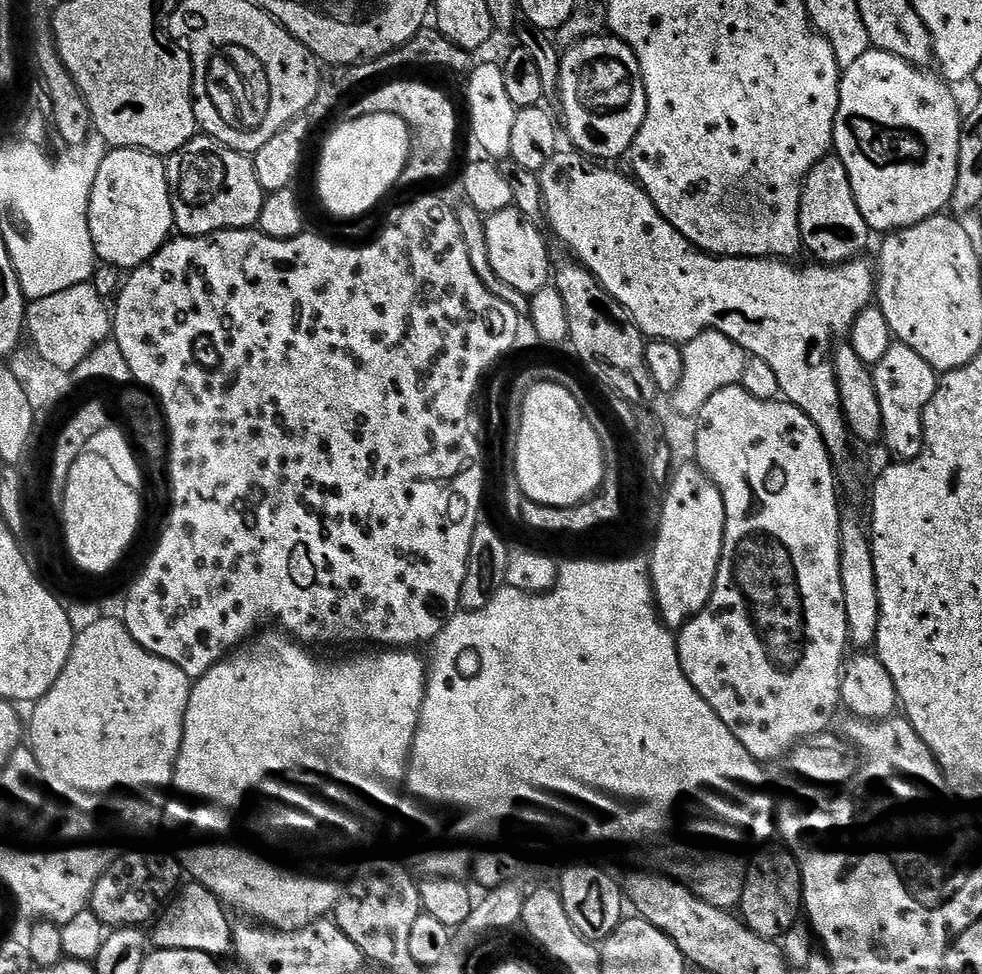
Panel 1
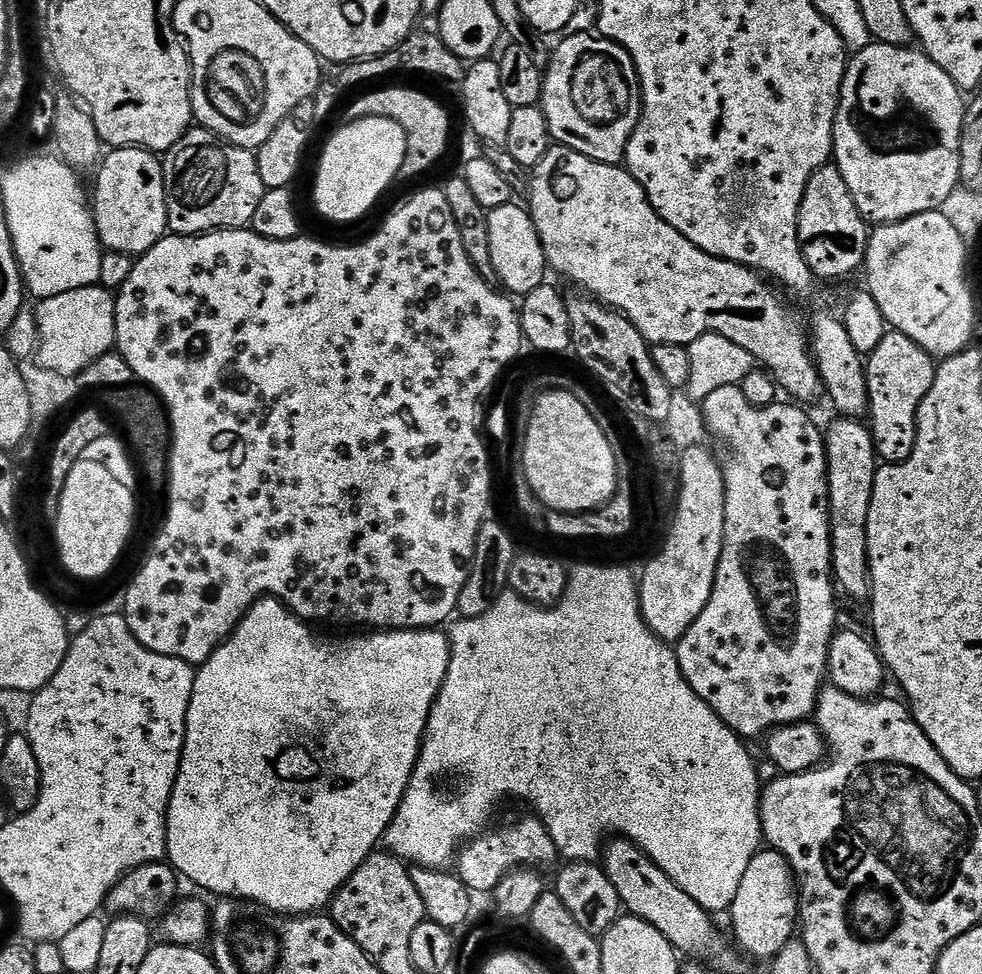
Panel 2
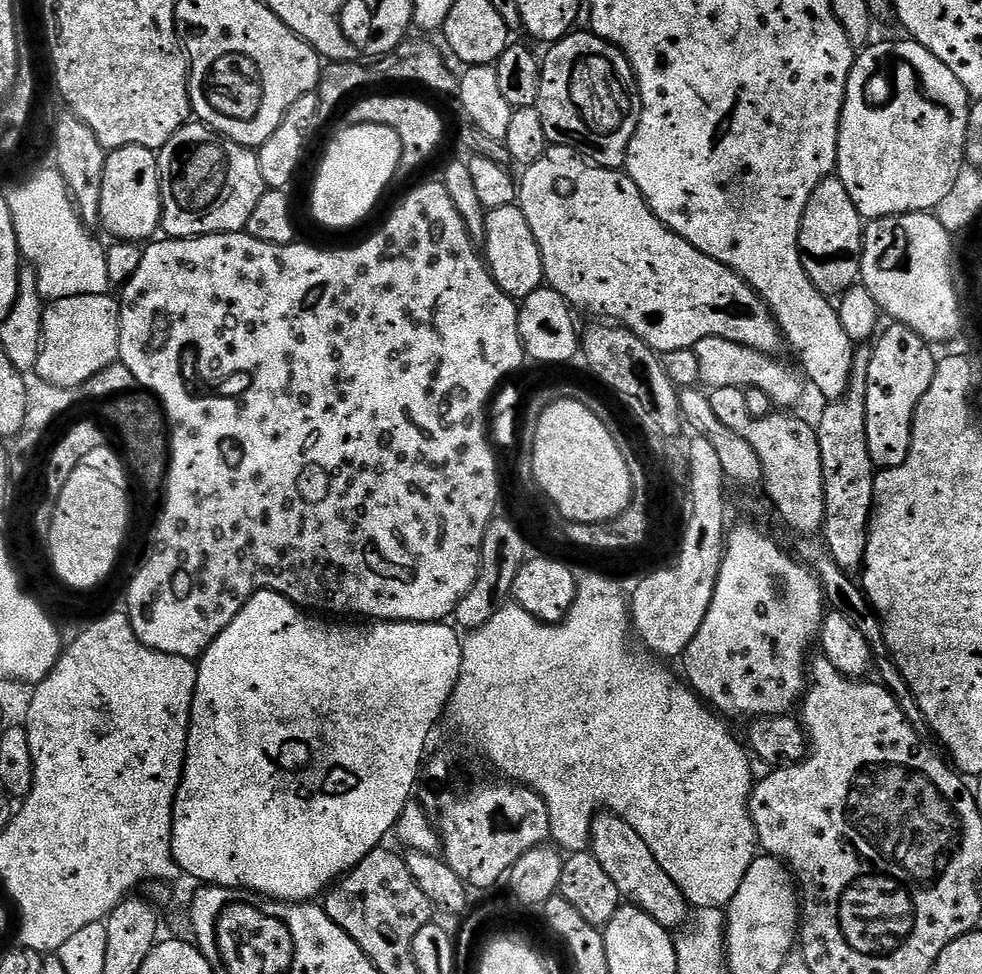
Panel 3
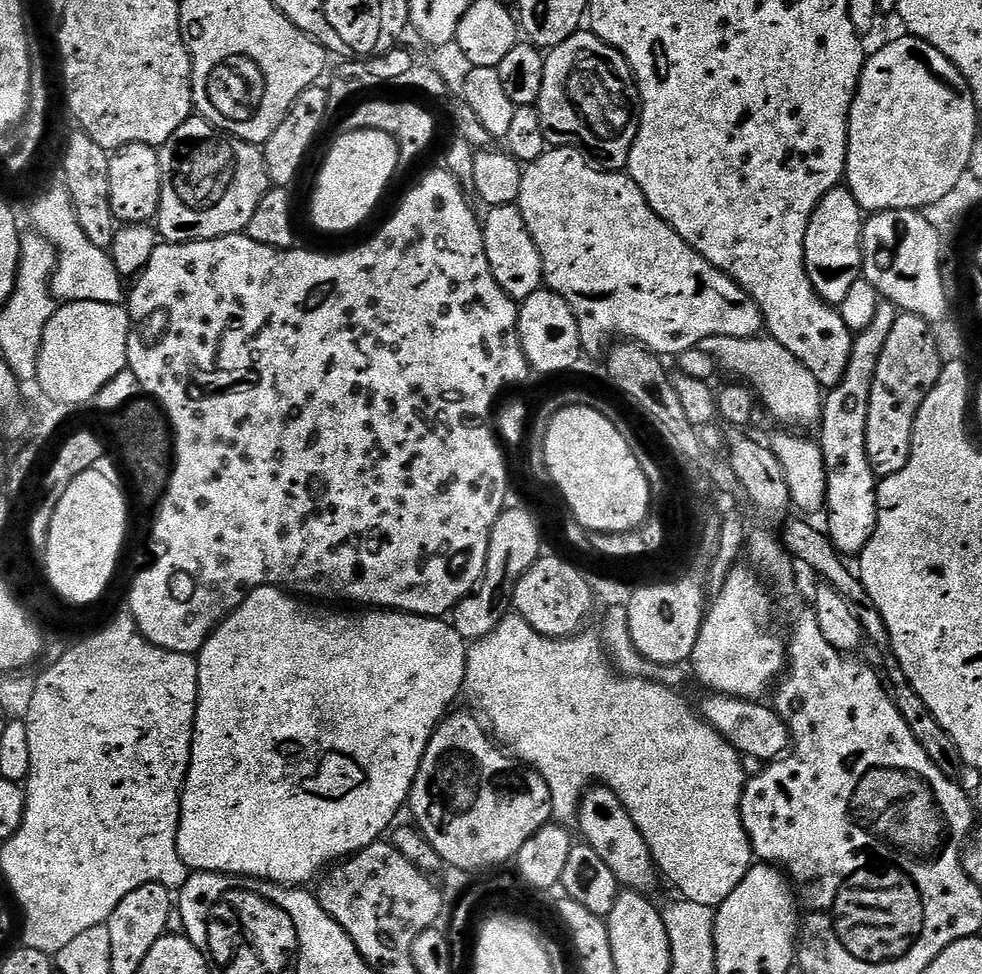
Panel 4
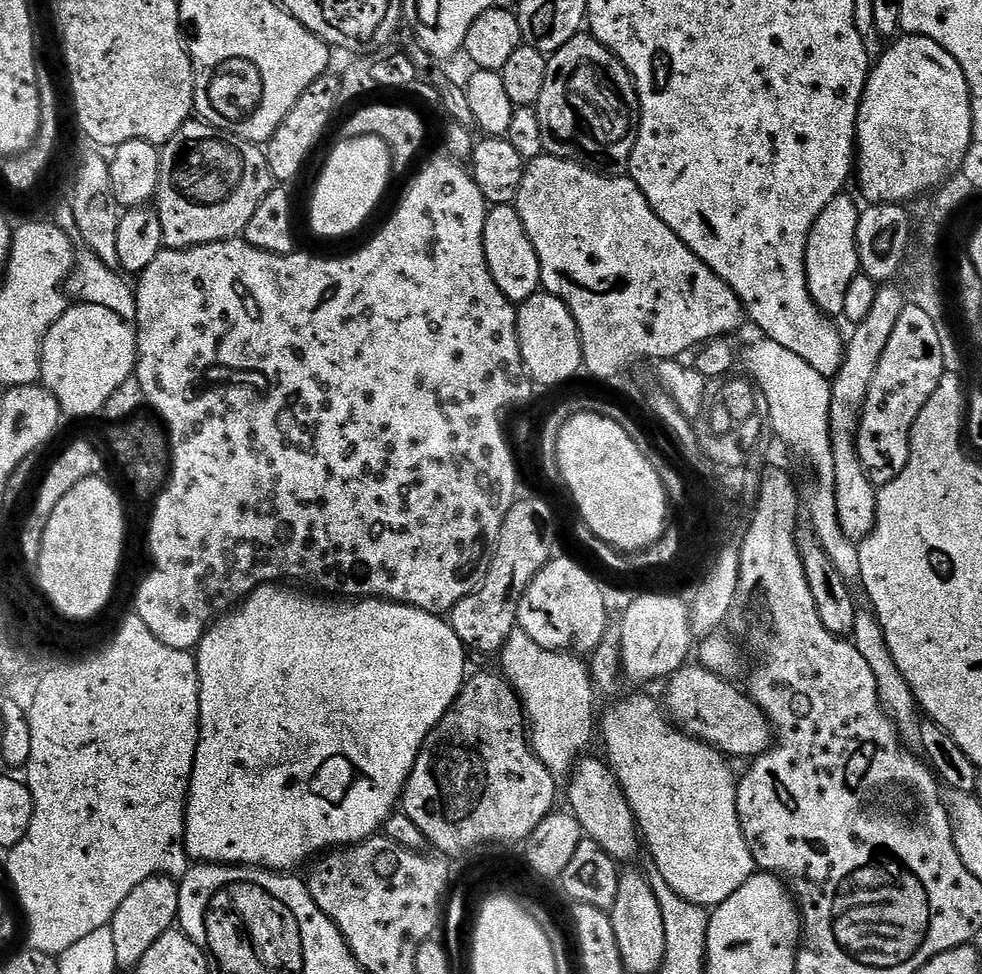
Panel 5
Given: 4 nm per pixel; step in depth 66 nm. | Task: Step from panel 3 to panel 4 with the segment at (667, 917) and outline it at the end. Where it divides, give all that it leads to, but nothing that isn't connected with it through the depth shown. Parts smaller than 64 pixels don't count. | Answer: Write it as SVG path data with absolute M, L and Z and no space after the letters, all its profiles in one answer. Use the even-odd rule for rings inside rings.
M603 786L589 788L580 803L579 824L580 832L584 835L581 836L583 843L589 844L602 857L602 862L610 866L621 889L651 893L651 888L658 881L658 869L646 846L646 838L642 838L638 826L634 826L634 818L630 818L626 806L618 802L616 794Z

